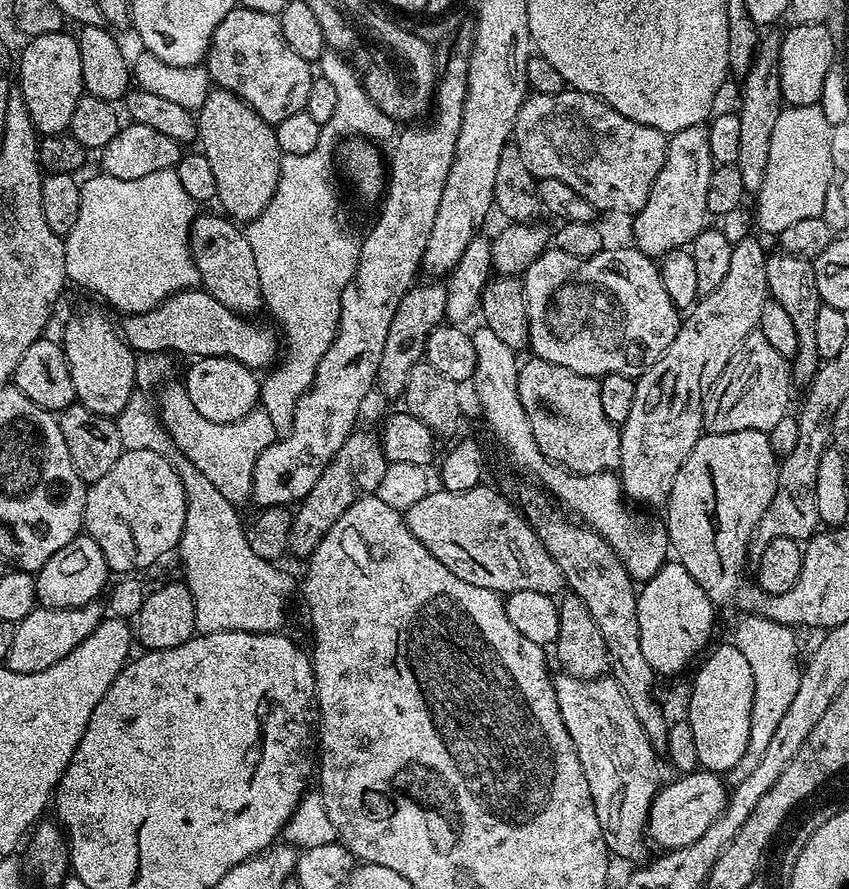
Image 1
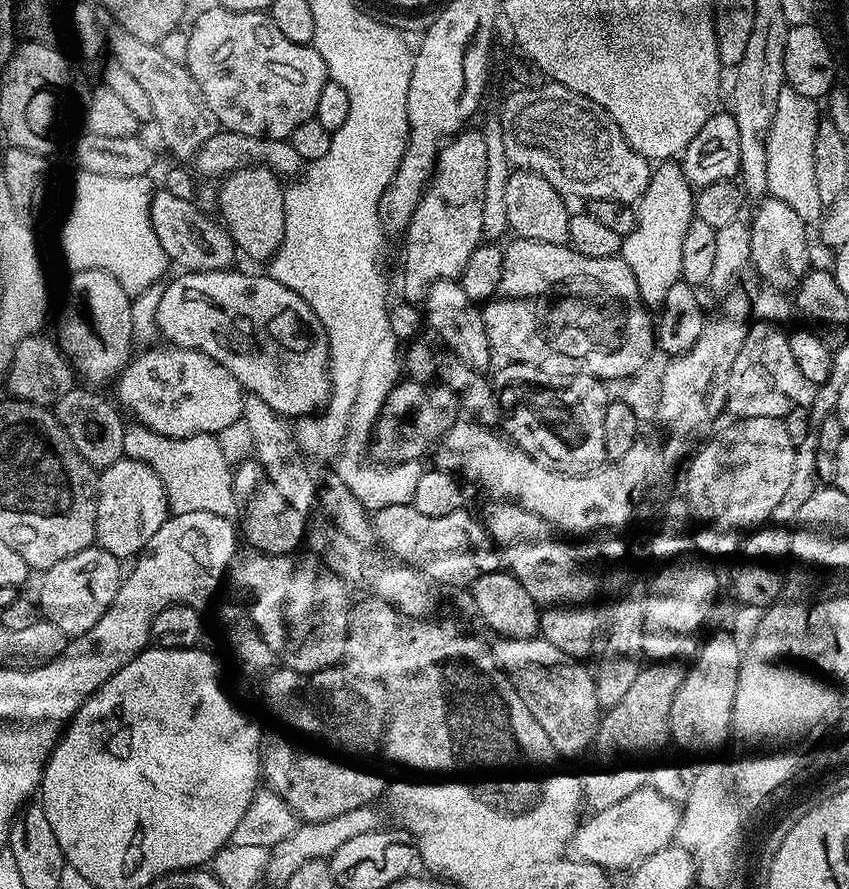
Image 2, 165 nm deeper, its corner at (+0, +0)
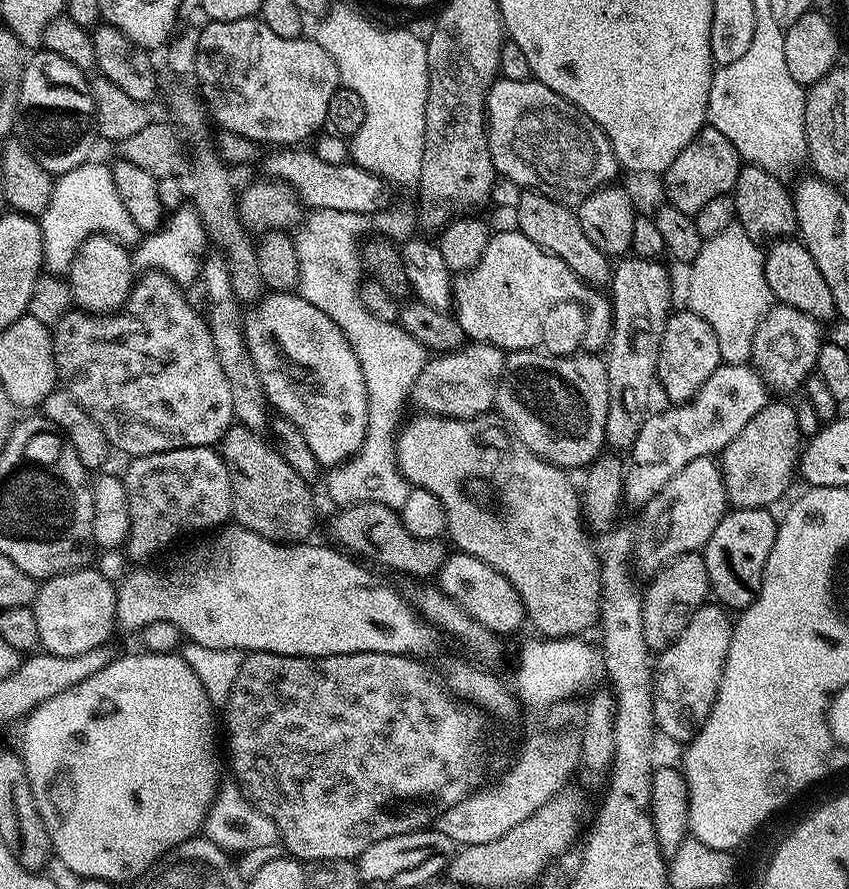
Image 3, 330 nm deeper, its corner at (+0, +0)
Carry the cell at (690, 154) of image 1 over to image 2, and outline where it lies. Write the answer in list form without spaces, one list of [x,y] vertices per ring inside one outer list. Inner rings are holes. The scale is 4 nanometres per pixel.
[[[660,162],[653,167],[652,177],[642,194],[642,198],[635,205],[636,225],[630,234],[622,237],[620,242],[620,259],[626,262],[630,268],[630,274],[634,274],[634,282],[638,286],[640,301],[649,310],[659,309],[662,301],[666,298],[670,286],[678,282],[682,270],[682,237],[686,234],[686,226],[694,219],[694,189],[688,183],[684,172],[676,162]]]

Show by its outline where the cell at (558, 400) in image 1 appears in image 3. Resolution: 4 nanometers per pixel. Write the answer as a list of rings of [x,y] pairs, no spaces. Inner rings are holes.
[[[543,350],[513,352],[504,361],[504,373],[496,391],[494,408],[497,413],[500,411],[499,419],[531,452],[565,470],[583,469],[601,455],[606,444],[608,365],[596,354],[553,356]]]

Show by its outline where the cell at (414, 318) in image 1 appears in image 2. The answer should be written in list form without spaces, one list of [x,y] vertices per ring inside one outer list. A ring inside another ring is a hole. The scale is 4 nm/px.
[[[480,130],[472,131],[458,133],[441,148],[436,159],[436,169],[432,172],[432,179],[428,181],[428,188],[414,210],[414,218],[410,218],[408,227],[402,233],[405,301],[423,301],[434,282],[459,278],[462,270],[466,270],[466,262],[470,262],[470,254],[474,254],[474,250],[485,239],[482,204],[486,179],[486,141]]]

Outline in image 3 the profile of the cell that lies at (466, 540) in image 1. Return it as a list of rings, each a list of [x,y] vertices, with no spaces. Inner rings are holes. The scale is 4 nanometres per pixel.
[[[362,502],[341,507],[337,512],[340,513],[332,524],[332,536],[337,540],[335,543],[345,553],[361,561],[368,562],[371,556],[376,556],[377,562],[382,567],[393,568],[396,572],[405,572],[408,576],[420,576],[416,578],[435,577],[444,565],[445,541],[414,538],[410,530],[406,530],[406,526],[400,520],[400,513],[395,508],[378,502]]]

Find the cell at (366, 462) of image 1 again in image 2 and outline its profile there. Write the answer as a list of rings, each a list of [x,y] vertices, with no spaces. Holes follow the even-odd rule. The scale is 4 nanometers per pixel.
[[[411,378],[401,379],[390,390],[376,419],[370,441],[371,459],[382,464],[420,460],[439,444],[446,430],[458,419],[458,401],[445,384]]]

